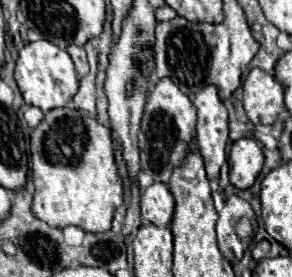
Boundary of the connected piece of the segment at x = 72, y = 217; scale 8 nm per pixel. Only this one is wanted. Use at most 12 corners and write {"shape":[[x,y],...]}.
{"shape":[[55,108],[31,132],[33,214],[107,232],[111,130]]}

